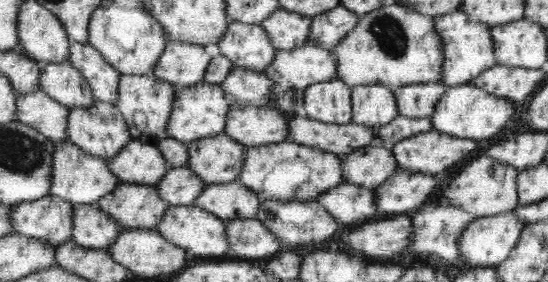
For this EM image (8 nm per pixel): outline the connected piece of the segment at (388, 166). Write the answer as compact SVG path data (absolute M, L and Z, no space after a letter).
M378 143L339 157L343 164L344 181L365 189L374 190L399 168L391 148Z

